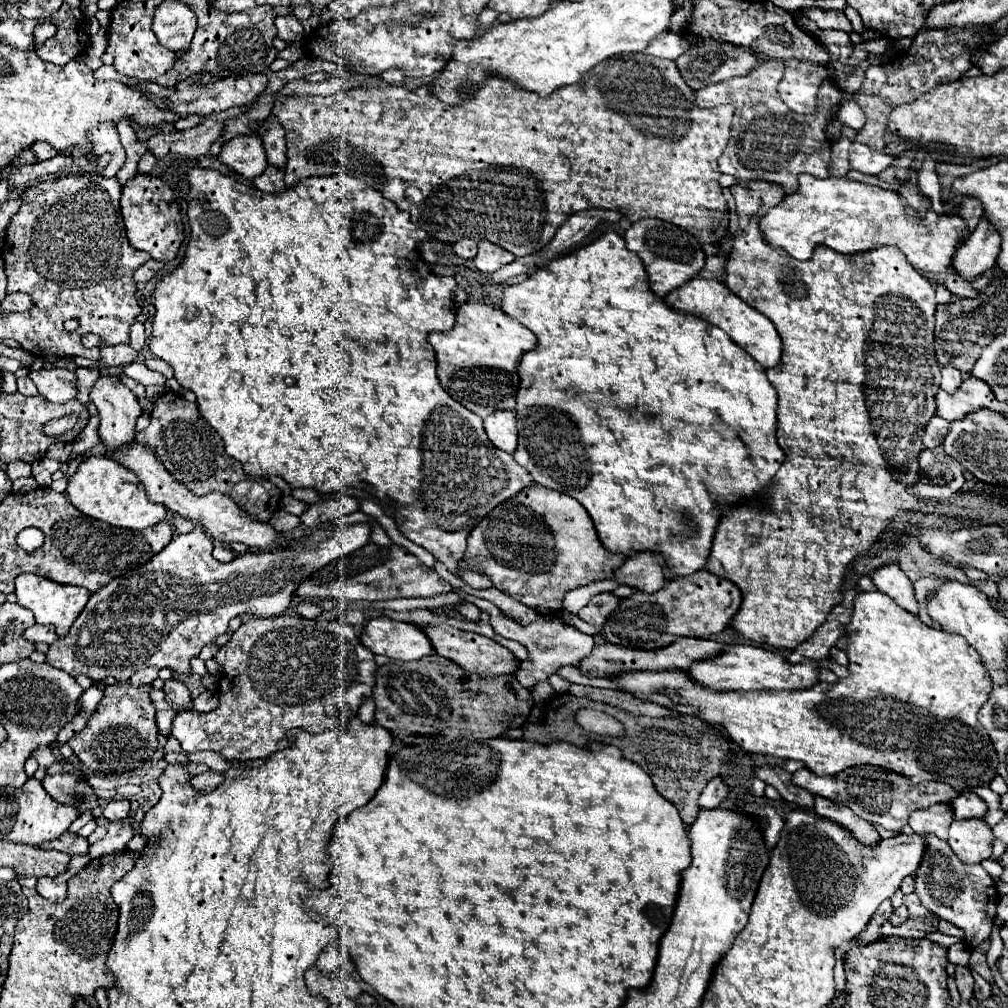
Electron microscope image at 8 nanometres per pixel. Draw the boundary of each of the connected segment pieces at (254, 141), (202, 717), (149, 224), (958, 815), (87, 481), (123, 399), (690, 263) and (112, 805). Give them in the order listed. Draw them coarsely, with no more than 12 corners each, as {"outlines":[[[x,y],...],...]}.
{"outlines":[[[257,133],[225,141],[219,159],[247,179],[267,167]],[[251,617],[215,655],[217,709],[179,711],[187,753],[287,747],[371,695],[341,621]],[[159,177],[121,191],[127,239],[157,261],[177,257],[179,205]],[[973,791],[951,801],[955,819],[981,819],[987,813],[985,801]],[[87,455],[67,483],[85,515],[125,529],[153,527],[165,505],[107,455]],[[101,375],[89,397],[107,451],[135,439],[143,413],[117,375]],[[661,219],[625,231],[659,297],[697,277],[695,235]],[[111,799],[103,809],[109,821],[129,815],[127,799]]]}

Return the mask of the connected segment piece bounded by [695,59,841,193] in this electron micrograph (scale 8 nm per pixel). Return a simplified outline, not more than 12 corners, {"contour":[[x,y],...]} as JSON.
{"contour":[[781,61],[695,91],[699,107],[731,103],[719,157],[737,181],[827,177],[827,125],[841,91],[819,85],[797,115],[779,97]]}

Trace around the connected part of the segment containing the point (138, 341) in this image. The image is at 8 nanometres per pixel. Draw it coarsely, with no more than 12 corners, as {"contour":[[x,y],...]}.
{"contour":[[141,323],[131,327],[131,343],[135,351],[145,345],[145,329]]}

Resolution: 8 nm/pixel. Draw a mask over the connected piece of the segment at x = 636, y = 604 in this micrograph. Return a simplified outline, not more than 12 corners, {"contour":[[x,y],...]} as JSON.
{"contour":[[701,569],[635,591],[603,637],[659,649],[723,631],[739,587]]}

